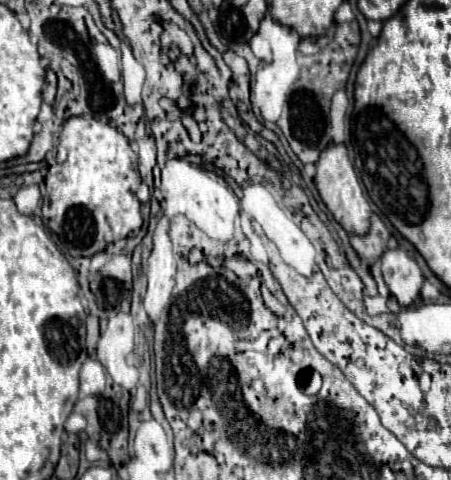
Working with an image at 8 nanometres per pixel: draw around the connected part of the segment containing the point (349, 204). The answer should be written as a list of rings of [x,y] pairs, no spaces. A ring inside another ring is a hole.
[[[329,144],[325,150],[321,150],[321,156],[315,164],[317,174],[315,174],[315,186],[319,190],[321,200],[325,202],[325,206],[331,210],[333,218],[351,234],[365,234],[369,230],[369,214],[371,214],[371,206],[363,196],[363,188],[357,180],[355,168],[349,162],[347,156],[347,148],[345,144]]]

